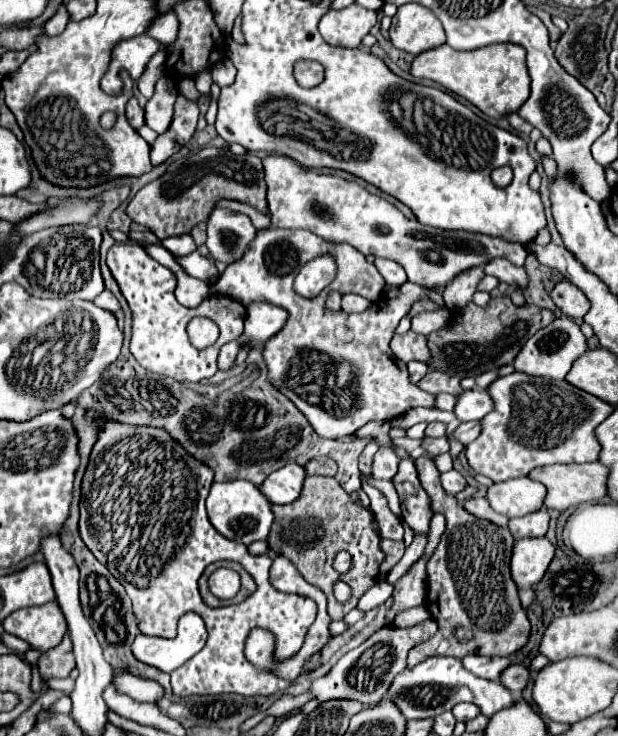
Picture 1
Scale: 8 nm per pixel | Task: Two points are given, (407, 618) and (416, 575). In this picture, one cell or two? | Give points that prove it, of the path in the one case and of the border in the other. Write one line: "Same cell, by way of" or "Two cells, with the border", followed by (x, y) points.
Two cells, with the border (396, 622), (397, 615), (401, 610), (424, 605)

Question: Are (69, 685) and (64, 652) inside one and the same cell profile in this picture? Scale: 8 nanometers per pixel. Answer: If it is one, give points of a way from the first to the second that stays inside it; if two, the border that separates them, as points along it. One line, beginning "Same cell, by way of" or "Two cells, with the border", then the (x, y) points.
Two cells, with the border (46, 682), (48, 679), (52, 678), (65, 679), (69, 677)

